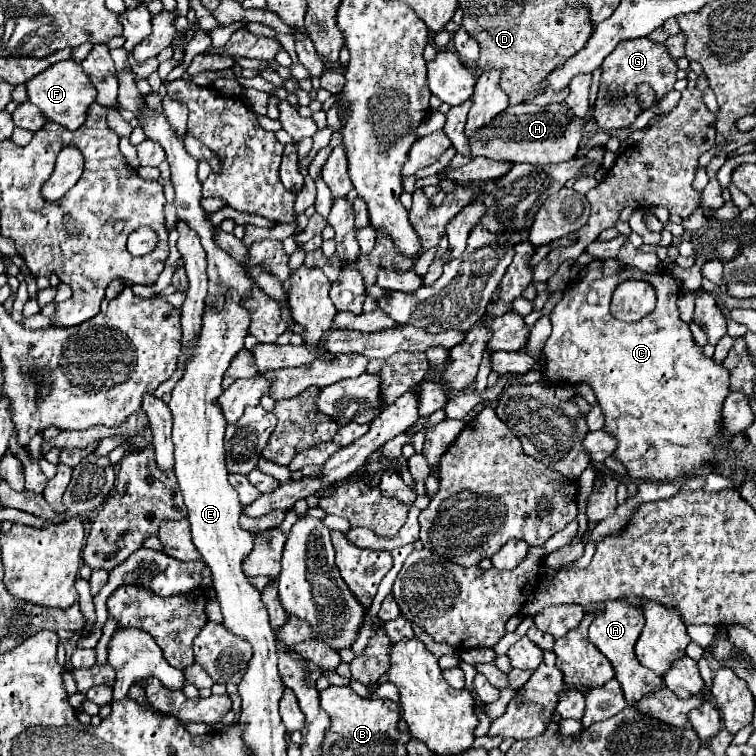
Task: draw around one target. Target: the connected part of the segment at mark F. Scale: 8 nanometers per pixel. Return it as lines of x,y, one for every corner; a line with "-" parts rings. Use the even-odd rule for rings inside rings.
72,59
54,63
50,69
38,73
24,85
28,91
28,101
34,103
48,121
54,121
54,123
58,123
66,129
72,129
72,131
82,125
82,121
86,119
86,109
96,99
96,89
92,87
90,79
82,71
80,63
76,63

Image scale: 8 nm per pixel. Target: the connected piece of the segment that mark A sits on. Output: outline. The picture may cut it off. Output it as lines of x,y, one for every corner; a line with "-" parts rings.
614,599
614,601
608,601
602,611
596,613
596,617
594,617
594,621
592,621
590,629
588,629
590,643
602,655
606,655
606,659
612,663
612,667
616,671
616,679
622,685
622,691
624,691
624,697
626,697
628,705
634,705
644,693
658,691
664,685
664,681
658,675
654,675
650,669
642,667
640,661
634,655
634,643
640,637
642,627
644,627
644,613
642,613
642,609
630,605
628,601

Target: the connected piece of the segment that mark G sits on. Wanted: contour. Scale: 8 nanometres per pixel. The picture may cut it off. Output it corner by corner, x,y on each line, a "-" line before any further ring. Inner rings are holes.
646,37
638,41
622,41
602,63
602,77
598,87
598,97
594,103
594,119
602,129
620,129
630,127
638,115
644,111
634,97
638,85
650,85
656,93
656,105
660,99
674,89
676,83
676,61
670,59
662,43
652,43

